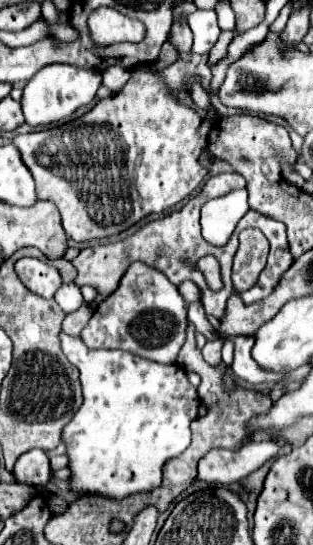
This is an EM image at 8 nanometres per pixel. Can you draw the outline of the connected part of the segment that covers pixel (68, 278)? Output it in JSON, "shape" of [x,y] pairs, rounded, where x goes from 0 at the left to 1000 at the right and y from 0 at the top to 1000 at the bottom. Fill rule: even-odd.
{"shape":[[[150,475],[150,483],[169,483],[169,488],[188,495],[204,519],[230,517],[233,508],[240,508],[240,494],[233,494],[227,481],[208,475],[182,475],[182,479]]]}

